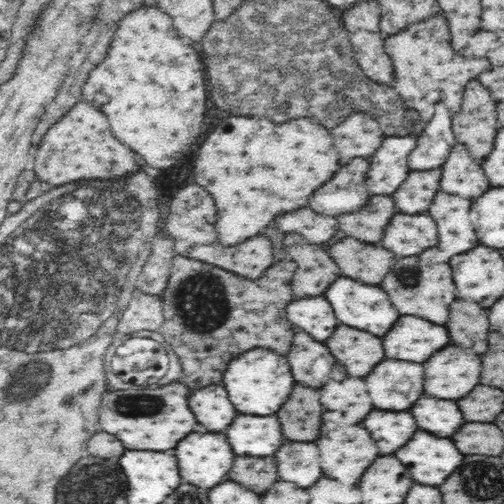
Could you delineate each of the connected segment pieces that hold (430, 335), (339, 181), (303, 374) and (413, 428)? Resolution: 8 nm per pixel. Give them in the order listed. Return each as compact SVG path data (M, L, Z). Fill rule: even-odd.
M400 316L382 340L388 358L426 362L432 354L450 344L450 334L444 326L426 322L422 318Z
M354 158L350 164L340 168L330 182L318 188L308 206L318 214L338 216L346 212L356 212L366 206L370 194L366 190L366 172L370 162L364 158Z
M300 332L294 336L294 346L288 354L292 374L298 382L320 388L328 382L328 374L336 364L334 356L330 354L328 346L316 342L310 334Z
M374 410L366 416L362 424L368 428L382 454L398 452L418 432L416 420L410 412Z

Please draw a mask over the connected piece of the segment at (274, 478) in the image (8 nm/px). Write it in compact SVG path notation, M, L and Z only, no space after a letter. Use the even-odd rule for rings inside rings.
M236 458L228 478L258 494L266 492L274 482L278 482L276 458Z

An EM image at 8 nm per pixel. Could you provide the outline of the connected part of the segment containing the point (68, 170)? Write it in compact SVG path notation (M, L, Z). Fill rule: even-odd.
M80 102L60 122L56 122L50 132L46 132L36 148L34 170L40 180L56 187L76 180L116 180L136 172L138 168L140 162L136 160L136 154L120 140L114 140L106 114Z

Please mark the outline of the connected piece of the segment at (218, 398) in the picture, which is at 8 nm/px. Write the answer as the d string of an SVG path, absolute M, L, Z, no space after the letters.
M206 386L206 388L191 389L188 398L192 412L198 422L206 426L210 432L222 432L236 418L236 410L228 400L224 386Z

